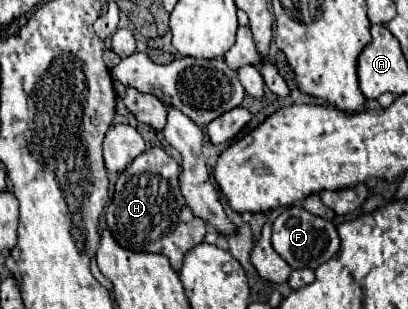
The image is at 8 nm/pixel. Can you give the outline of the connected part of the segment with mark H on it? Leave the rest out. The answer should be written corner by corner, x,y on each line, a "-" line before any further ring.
161,147
141,153
117,179
115,195
107,209
107,229
115,241
131,251
161,253
179,273
183,257
205,237
207,225
195,217
179,191
179,165

